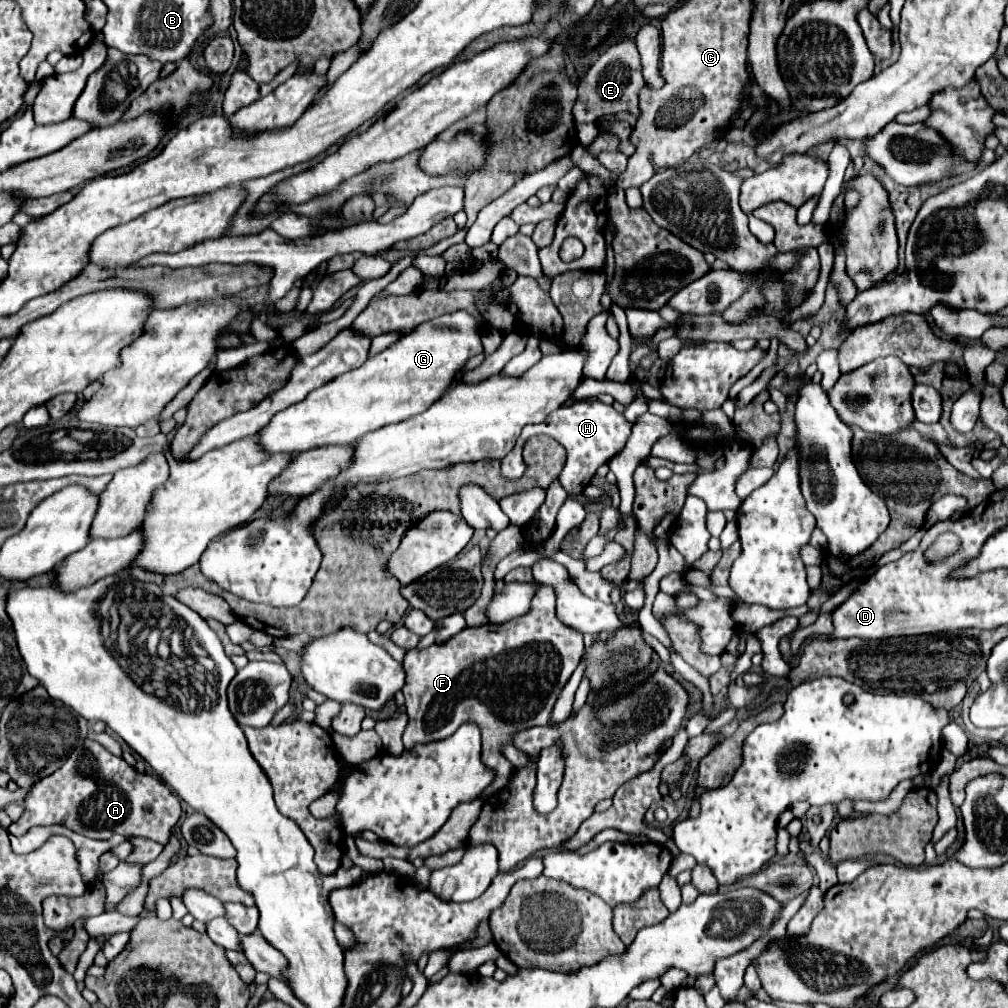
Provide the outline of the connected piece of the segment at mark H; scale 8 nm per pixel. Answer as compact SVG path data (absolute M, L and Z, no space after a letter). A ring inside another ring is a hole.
M582 399L574 403L562 405L558 411L552 411L544 423L540 425L526 425L522 435L518 437L514 449L502 459L502 475L508 479L516 479L524 473L524 461L522 461L522 447L532 435L550 435L554 437L564 449L566 449L566 465L560 473L560 481L568 495L578 495L584 491L584 487L594 477L596 469L610 461L616 453L622 451L628 435L630 435L632 423L624 419L622 413L616 413L612 405L600 403L598 399Z

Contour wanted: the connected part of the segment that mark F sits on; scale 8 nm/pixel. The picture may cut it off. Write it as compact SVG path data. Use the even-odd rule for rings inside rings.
M540 587L538 595L534 595L534 603L530 611L522 615L522 619L512 619L502 625L480 625L466 627L454 639L448 639L440 645L430 645L424 649L410 649L404 655L404 671L406 671L406 687L402 689L406 697L406 713L408 725L404 729L406 749L412 749L416 743L430 743L444 737L450 737L462 723L476 723L482 731L482 755L484 763L496 769L494 783L484 789L484 799L496 795L514 773L514 765L502 755L502 747L518 735L518 731L526 731L526 727L542 727L548 725L552 707L568 683L570 675L580 663L584 643L582 635L556 619L554 613L554 591L552 587Z

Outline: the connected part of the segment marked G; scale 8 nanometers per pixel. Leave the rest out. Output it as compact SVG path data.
M466 311L448 313L420 323L412 333L402 335L396 343L392 343L380 355L368 359L362 367L338 375L338 379L332 379L330 383L318 387L318 391L310 391L306 399L290 405L286 411L278 411L278 415L270 419L268 427L262 427L262 431L258 433L258 443L266 453L302 453L326 445L352 445L364 433L390 423L400 423L426 411L426 407L430 407L452 385L466 359L482 351L484 345L478 333L478 319Z

